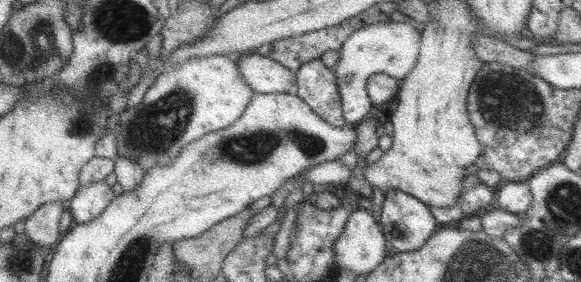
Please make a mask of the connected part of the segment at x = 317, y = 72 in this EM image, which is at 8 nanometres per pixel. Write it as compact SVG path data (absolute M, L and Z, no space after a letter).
M319 58L299 65L294 72L294 93L328 125L347 127L342 115L335 74Z

